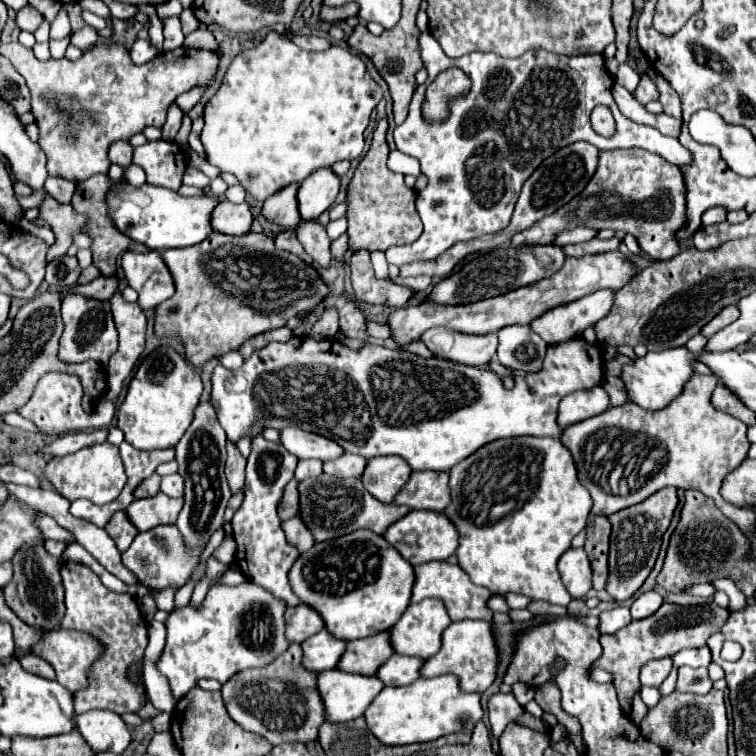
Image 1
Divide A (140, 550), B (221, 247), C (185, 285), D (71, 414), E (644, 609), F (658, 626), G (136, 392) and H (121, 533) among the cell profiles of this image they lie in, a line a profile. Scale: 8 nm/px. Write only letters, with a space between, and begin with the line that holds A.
A
B C
D
E
F
G
H

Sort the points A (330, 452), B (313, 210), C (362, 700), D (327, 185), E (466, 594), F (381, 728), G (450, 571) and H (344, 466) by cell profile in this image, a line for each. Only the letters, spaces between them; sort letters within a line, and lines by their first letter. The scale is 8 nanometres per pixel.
A
B D
C
E G
F
H

